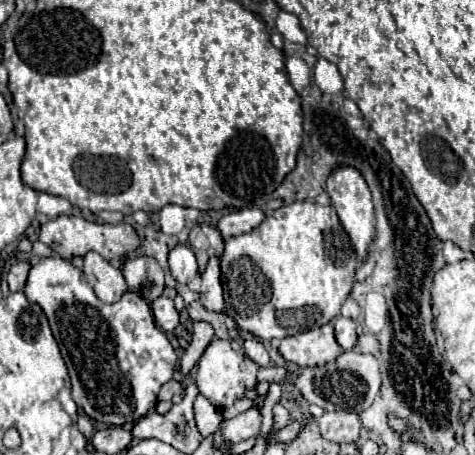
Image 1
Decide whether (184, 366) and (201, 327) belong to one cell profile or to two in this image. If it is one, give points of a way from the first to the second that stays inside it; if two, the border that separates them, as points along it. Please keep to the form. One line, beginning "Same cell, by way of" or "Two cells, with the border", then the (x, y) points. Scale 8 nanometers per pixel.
Same cell, by way of (197, 347)

